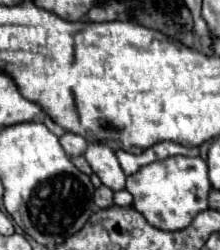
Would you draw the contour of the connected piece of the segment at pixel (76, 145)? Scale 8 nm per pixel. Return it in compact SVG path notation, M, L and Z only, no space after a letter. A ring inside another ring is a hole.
M65 133L61 139L59 139L61 147L65 149L67 155L71 157L77 157L77 155L83 155L85 149L87 149L87 141L81 137L81 135L75 135L75 133Z

